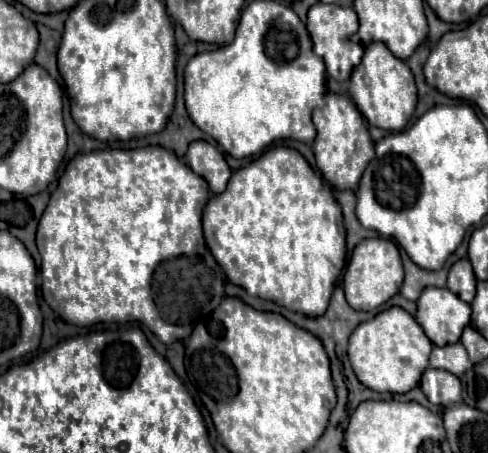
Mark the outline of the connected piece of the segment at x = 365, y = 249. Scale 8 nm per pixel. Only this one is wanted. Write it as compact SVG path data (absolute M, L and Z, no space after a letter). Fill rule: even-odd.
M366 238L354 248L352 258L346 266L346 274L344 274L346 300L354 310L366 310L366 312L374 310L384 302L388 302L400 290L402 278L404 278L404 270L396 244L386 238Z

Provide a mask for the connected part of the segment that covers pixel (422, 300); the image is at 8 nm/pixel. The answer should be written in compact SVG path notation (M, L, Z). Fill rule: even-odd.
M424 288L418 298L416 320L432 344L452 344L470 324L470 304L460 300L448 288Z

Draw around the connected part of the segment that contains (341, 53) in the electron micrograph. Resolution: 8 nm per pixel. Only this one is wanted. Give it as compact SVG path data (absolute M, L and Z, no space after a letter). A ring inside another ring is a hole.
M316 2L310 10L308 10L308 20L306 20L306 28L310 32L312 44L314 44L314 52L324 60L326 64L326 72L328 76L332 76L338 82L344 82L350 78L350 72L356 64L360 64L364 48L360 42L354 40L356 32L358 32L358 16L352 8L342 8L336 4L324 4L324 2Z

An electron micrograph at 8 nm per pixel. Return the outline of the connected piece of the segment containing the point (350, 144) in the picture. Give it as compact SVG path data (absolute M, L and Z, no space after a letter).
M326 94L326 102L322 108L316 108L312 114L312 122L316 126L316 140L314 140L314 156L316 166L320 168L322 176L336 188L352 188L356 190L358 180L374 156L374 144L368 134L368 126L358 112L356 104L348 96L342 94Z

